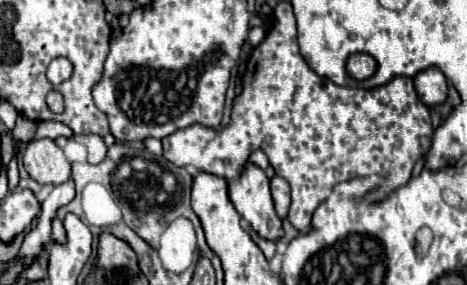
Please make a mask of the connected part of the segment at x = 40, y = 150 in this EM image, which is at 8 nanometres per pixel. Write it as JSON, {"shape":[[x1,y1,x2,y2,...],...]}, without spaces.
{"shape":[[52,138,32,140,24,150,24,168,38,184,64,184,70,180,72,170,62,148]]}

